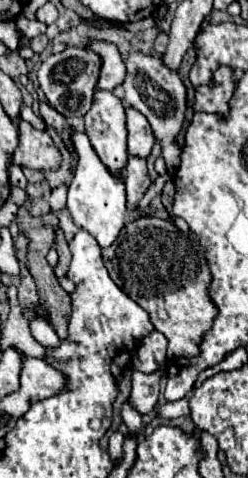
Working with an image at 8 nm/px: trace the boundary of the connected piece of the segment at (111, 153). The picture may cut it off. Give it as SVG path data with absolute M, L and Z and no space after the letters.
M95 90L93 106L85 114L85 134L103 164L113 174L121 174L127 164L127 130L125 110L113 92Z

